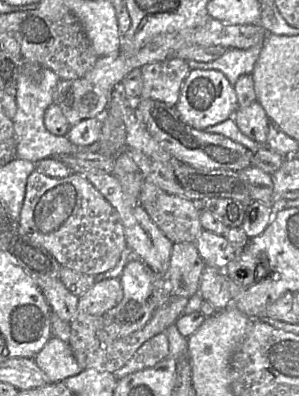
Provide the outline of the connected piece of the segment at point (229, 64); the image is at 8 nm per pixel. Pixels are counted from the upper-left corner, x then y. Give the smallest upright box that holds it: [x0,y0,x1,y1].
[188,44,262,86]

